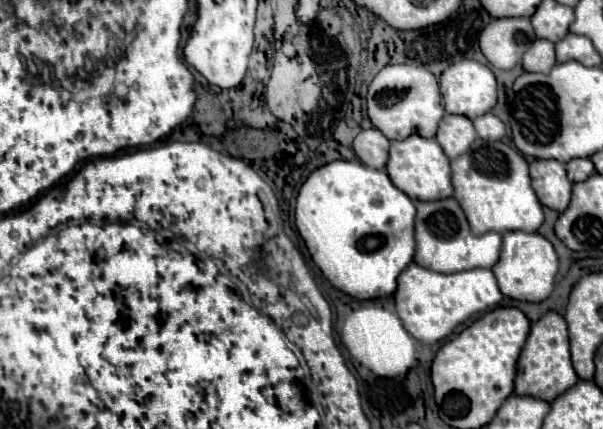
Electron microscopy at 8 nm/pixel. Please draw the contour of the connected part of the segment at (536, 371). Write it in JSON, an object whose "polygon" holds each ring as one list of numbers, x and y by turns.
{"polygon":[[548,311,544,317,540,317,536,323,532,323,530,335,526,339,526,345,522,349,518,359,518,371,516,371,516,391,518,395,532,395,544,401,556,399,560,393,570,389,578,381,578,375,570,361,570,349,568,349,568,331,566,321,556,311]]}

